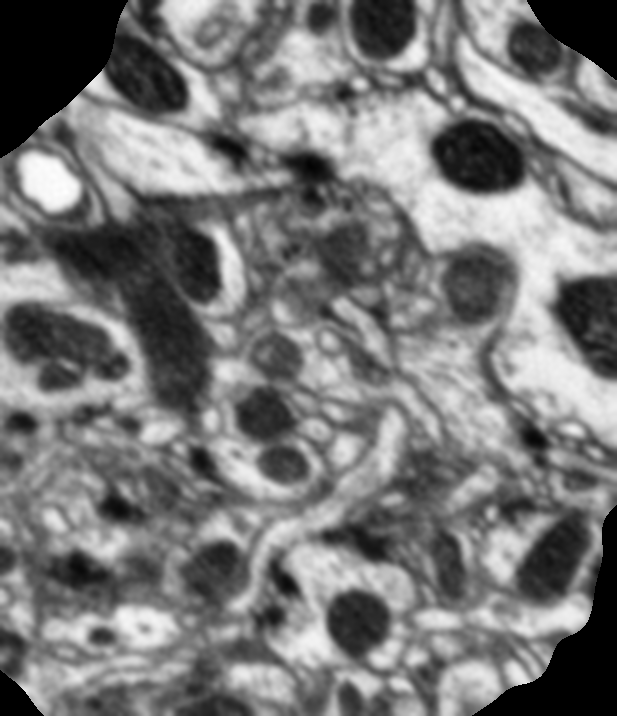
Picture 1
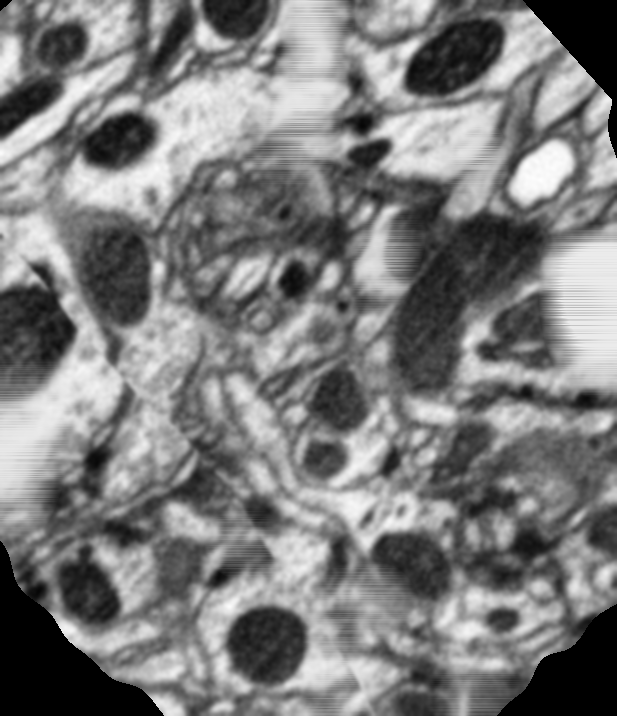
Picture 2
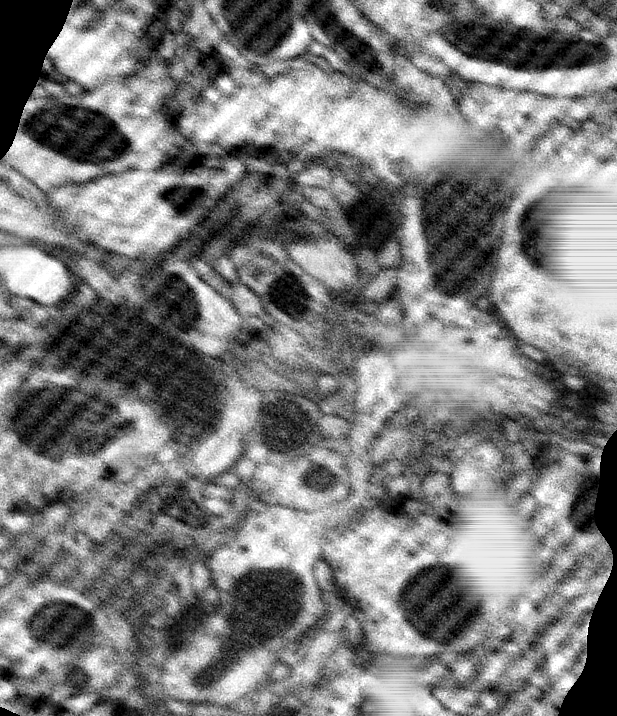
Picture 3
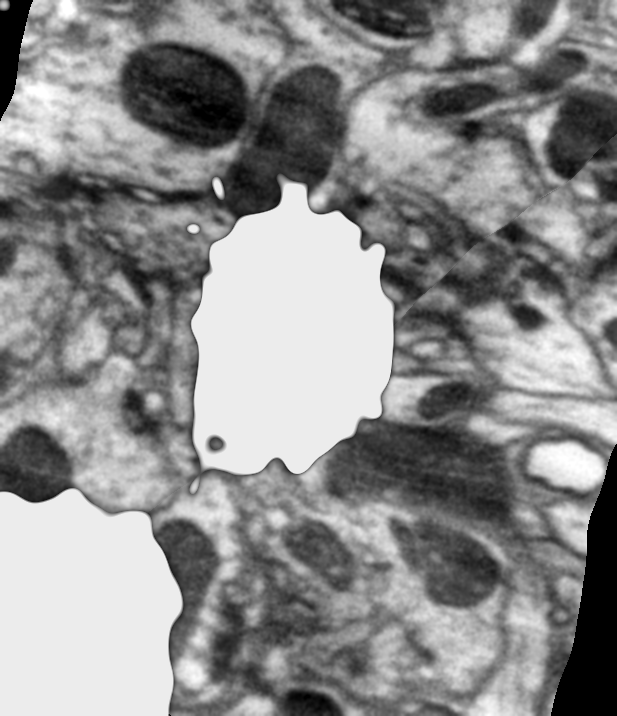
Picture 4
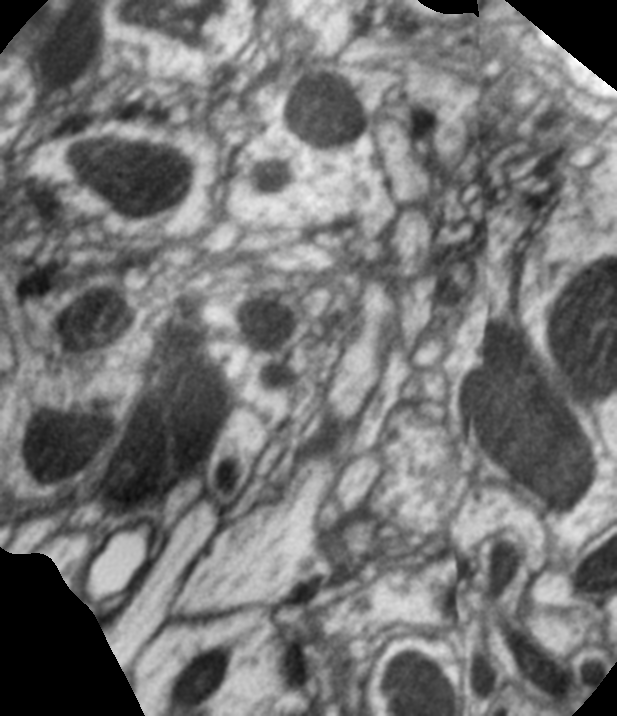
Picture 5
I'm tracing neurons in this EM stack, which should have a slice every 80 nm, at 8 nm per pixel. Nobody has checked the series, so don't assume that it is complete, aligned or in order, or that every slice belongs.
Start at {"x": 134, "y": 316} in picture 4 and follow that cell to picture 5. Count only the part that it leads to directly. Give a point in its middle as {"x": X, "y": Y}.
{"x": 454, "y": 235}

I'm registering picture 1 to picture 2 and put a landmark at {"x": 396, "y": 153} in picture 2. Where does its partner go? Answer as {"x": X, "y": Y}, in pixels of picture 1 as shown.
{"x": 206, "y": 180}

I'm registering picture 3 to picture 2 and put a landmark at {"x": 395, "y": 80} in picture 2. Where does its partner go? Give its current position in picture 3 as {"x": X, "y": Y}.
{"x": 134, "y": 136}

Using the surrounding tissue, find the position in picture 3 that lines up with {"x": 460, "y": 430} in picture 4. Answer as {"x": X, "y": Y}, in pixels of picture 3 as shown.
{"x": 148, "y": 318}

